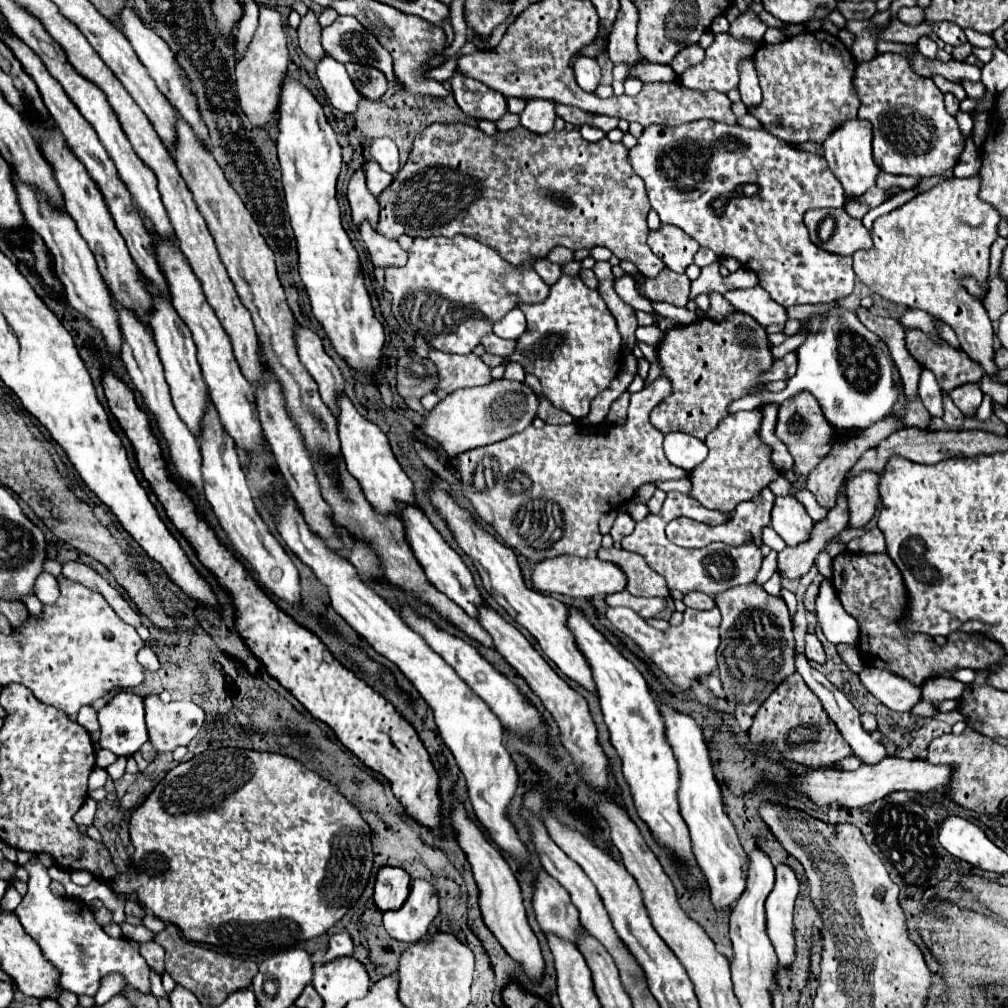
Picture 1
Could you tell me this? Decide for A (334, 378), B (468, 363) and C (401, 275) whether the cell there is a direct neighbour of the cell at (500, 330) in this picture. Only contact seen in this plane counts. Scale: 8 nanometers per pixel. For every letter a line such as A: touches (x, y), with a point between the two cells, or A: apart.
A: apart
B: apart
C: touches (502, 317)

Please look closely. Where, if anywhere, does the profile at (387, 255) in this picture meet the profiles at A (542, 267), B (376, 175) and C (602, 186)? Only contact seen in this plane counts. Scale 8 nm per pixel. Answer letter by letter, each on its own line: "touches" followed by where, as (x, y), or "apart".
A: apart
B: apart
C: touches (384, 235)

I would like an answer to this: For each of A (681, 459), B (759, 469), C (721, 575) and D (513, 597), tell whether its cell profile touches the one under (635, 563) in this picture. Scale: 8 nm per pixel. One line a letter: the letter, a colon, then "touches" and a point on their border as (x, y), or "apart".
A: apart
B: apart
C: touches (649, 565)
D: apart

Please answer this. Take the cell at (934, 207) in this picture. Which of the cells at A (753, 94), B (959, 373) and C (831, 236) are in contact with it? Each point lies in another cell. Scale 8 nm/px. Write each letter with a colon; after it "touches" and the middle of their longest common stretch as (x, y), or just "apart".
A: apart
B: touches (973, 360)
C: touches (869, 248)

